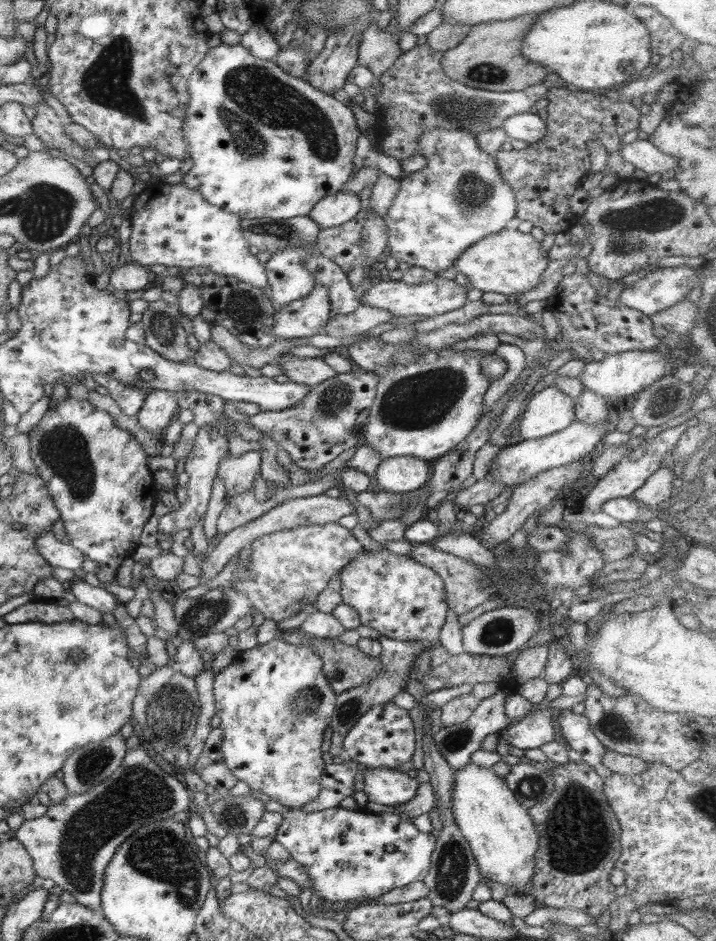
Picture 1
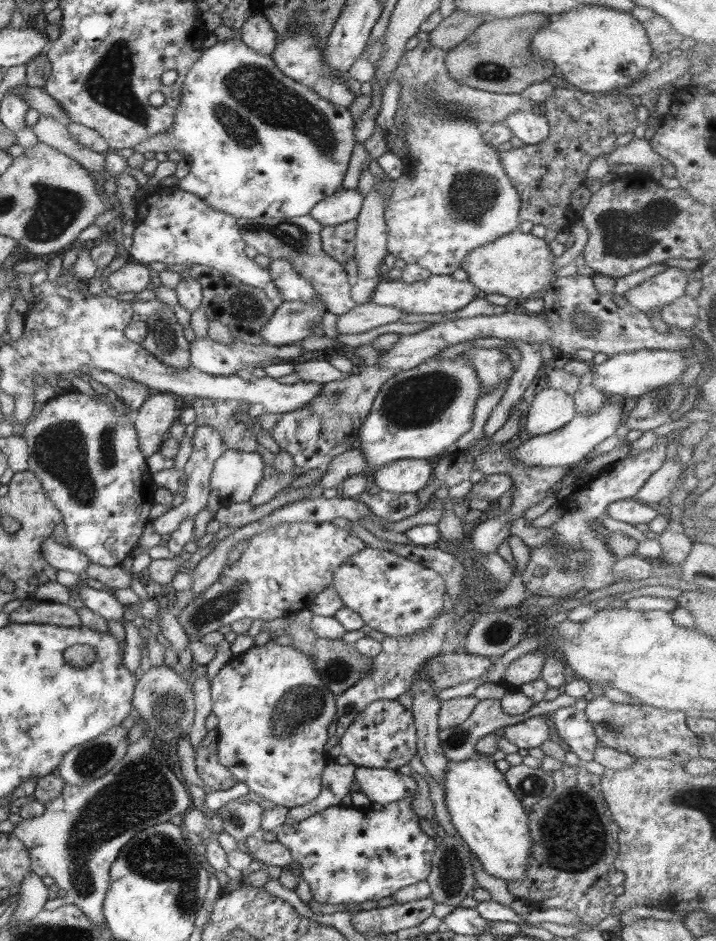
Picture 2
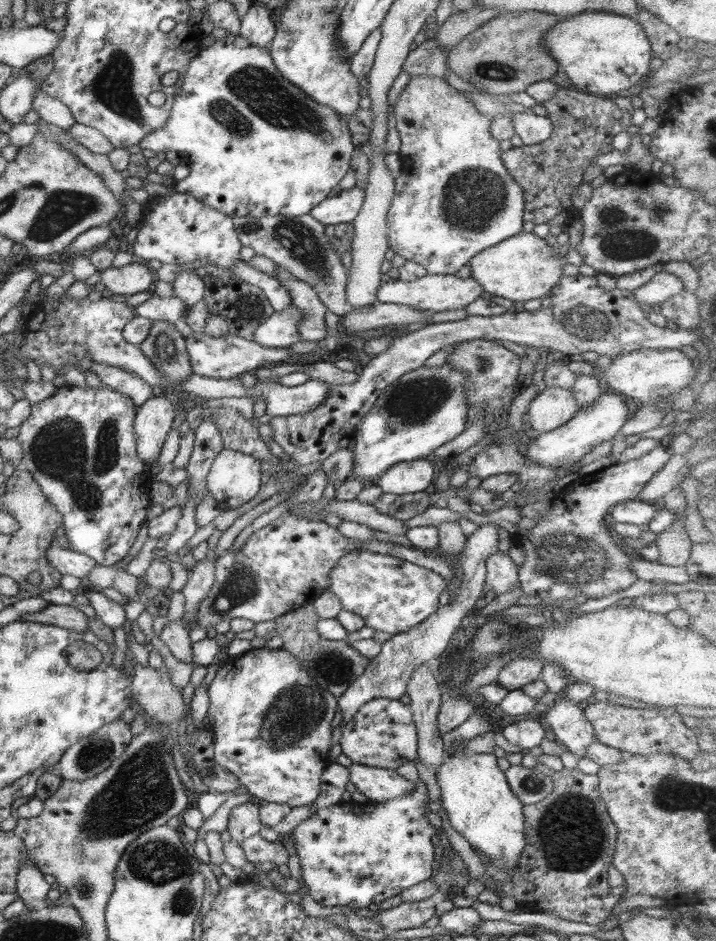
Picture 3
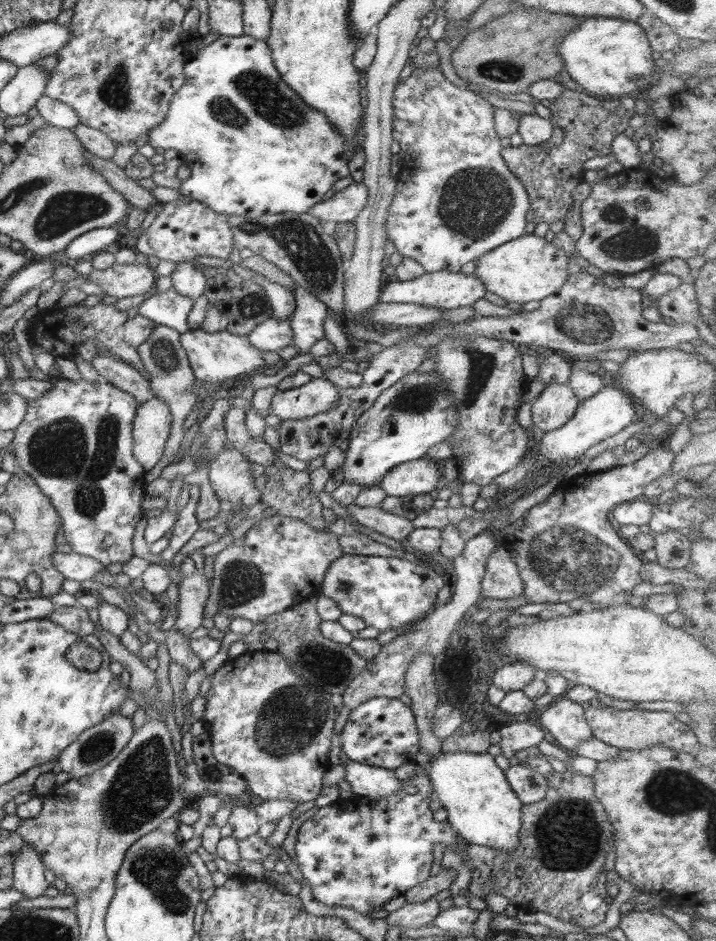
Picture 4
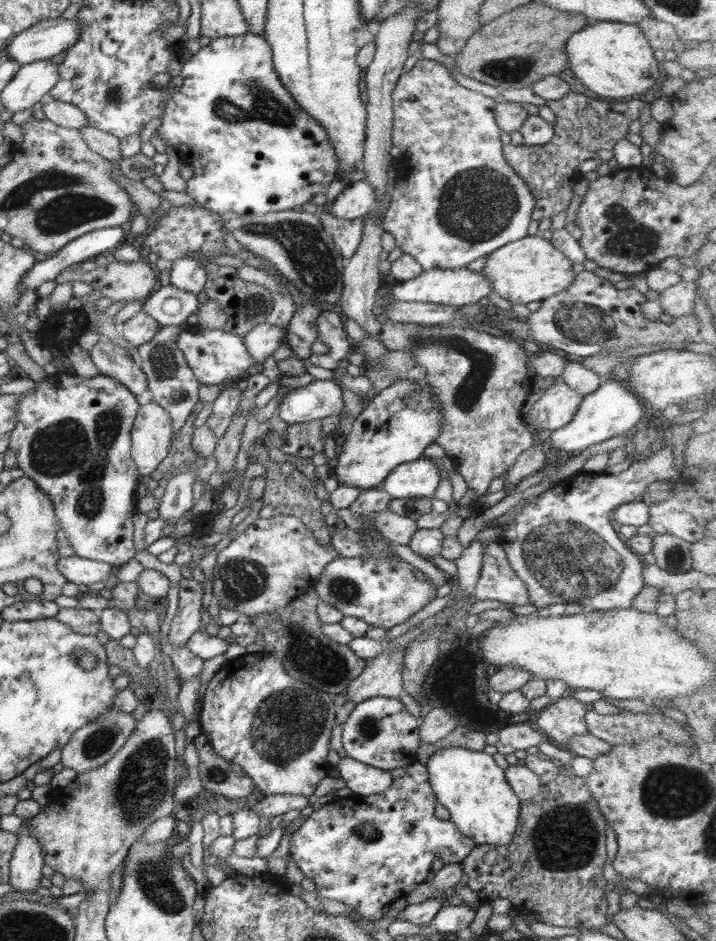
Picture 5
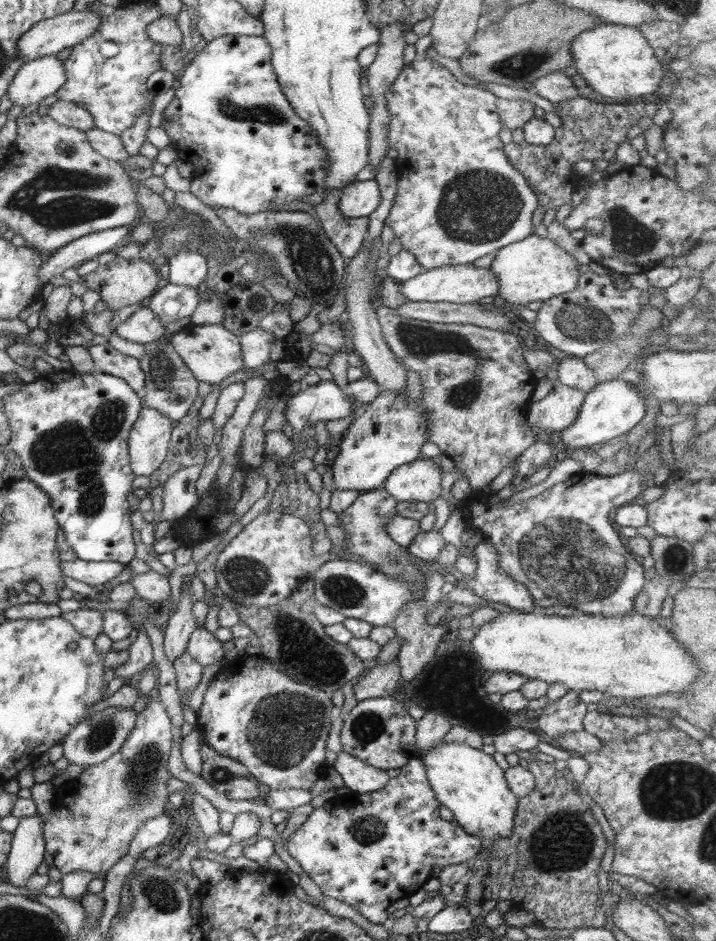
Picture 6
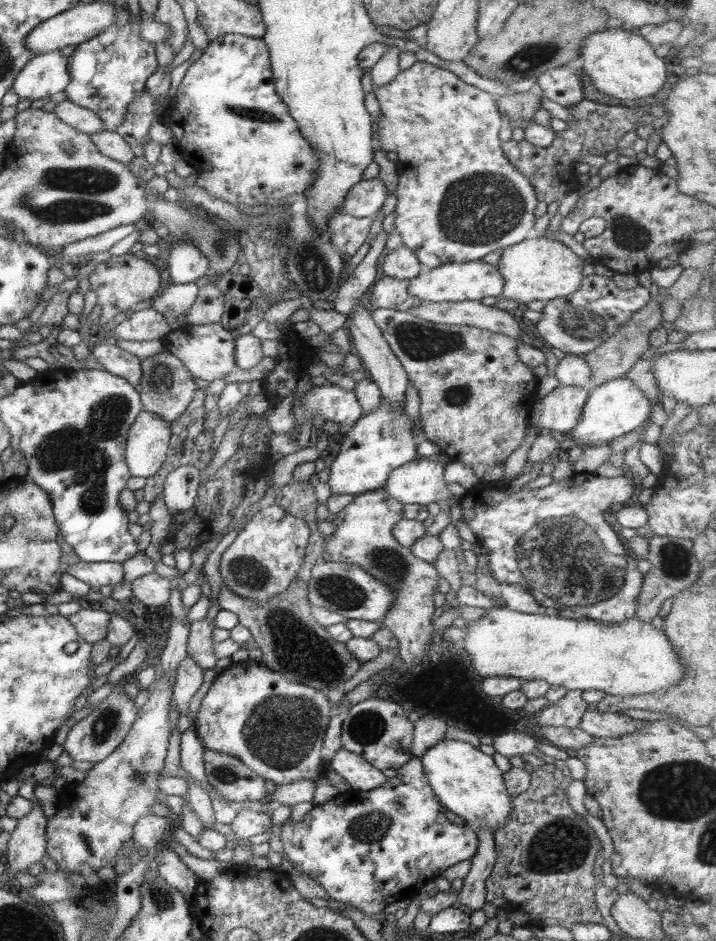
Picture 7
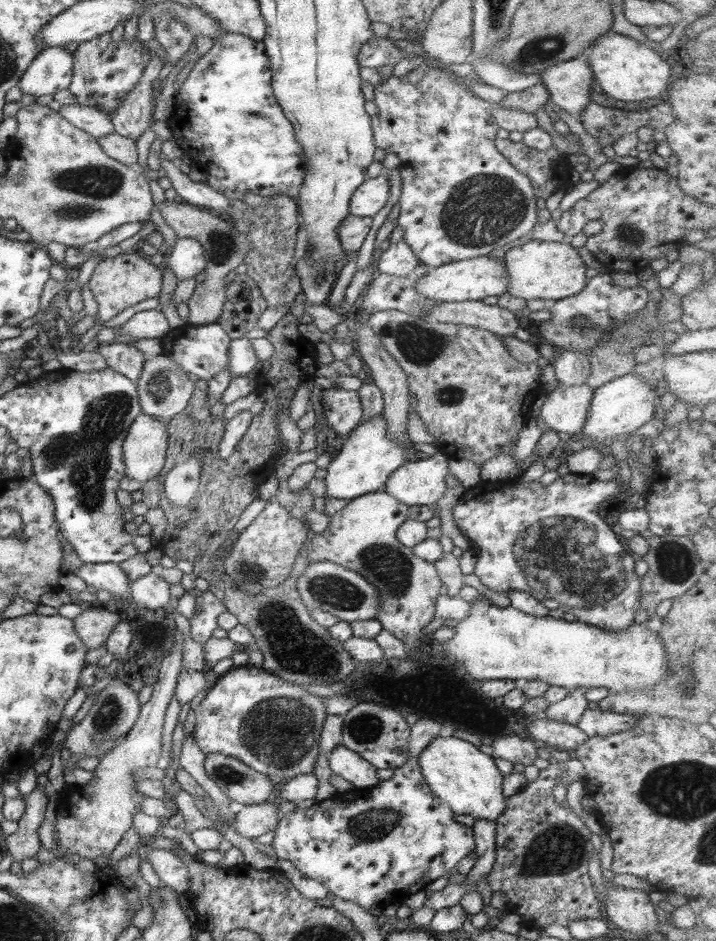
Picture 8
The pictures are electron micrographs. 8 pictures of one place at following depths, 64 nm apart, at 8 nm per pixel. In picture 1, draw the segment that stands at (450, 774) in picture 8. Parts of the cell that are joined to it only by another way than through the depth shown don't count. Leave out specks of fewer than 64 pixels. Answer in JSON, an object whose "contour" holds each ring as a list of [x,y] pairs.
{"contour":[[[472,762],[466,766],[463,766],[462,768],[459,768],[458,770],[455,770],[455,779],[453,782],[453,806],[451,807],[455,816],[455,821],[457,822],[459,829],[462,831],[462,834],[465,836],[466,842],[469,843],[480,875],[485,879],[490,879],[490,881],[503,884],[508,893],[520,895],[520,892],[518,892],[518,887],[526,887],[526,885],[530,885],[530,883],[532,883],[532,875],[534,875],[534,853],[536,853],[536,850],[538,850],[538,838],[540,838],[540,836],[538,836],[536,825],[534,824],[534,821],[528,812],[529,808],[526,808],[516,798],[514,791],[508,788],[508,785],[506,782],[504,782],[502,776],[498,776],[491,768],[476,766]]]}

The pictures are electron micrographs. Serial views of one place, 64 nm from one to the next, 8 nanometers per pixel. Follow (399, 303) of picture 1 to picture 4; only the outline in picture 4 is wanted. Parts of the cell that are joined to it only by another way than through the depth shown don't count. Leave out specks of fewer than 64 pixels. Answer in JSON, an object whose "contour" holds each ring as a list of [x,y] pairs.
{"contour":[[[425,272],[420,278],[401,281],[397,278],[389,279],[388,284],[381,288],[379,302],[393,302],[402,304],[421,304],[432,308],[460,308],[460,306],[473,305],[474,302],[484,298],[485,284],[475,275],[466,275],[458,272]]]}

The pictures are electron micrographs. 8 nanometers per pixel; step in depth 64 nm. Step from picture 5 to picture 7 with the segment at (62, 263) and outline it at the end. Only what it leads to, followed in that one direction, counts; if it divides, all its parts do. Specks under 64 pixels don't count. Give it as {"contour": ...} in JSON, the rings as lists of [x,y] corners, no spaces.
{"contour":[[[126,224],[124,226],[117,226],[112,230],[107,230],[105,233],[97,234],[96,236],[85,238],[81,241],[70,243],[62,247],[61,257],[59,261],[53,259],[56,267],[60,267],[62,262],[66,264],[71,263],[74,258],[82,260],[82,263],[90,259],[93,254],[99,252],[112,252],[115,245],[120,243],[128,234],[132,234],[134,230],[140,227],[139,224]]]}

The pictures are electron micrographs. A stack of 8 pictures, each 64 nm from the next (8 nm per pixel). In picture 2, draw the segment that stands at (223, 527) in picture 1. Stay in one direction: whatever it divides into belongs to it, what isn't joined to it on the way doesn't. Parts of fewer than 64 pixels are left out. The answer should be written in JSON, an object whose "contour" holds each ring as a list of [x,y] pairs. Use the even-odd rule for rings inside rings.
{"contour":[[[358,446],[335,456],[330,462],[322,466],[324,472],[319,485],[325,488],[337,488],[337,486],[348,476],[364,473],[369,470],[369,462]],[[311,487],[290,489],[289,491],[288,489],[287,491],[284,490],[281,495],[277,495],[271,502],[262,506],[250,506],[248,502],[242,502],[242,504],[230,504],[226,508],[222,507],[216,512],[215,520],[220,524],[229,526],[230,530],[243,527],[244,525],[268,517],[273,511],[284,507],[286,503],[302,497]]]}

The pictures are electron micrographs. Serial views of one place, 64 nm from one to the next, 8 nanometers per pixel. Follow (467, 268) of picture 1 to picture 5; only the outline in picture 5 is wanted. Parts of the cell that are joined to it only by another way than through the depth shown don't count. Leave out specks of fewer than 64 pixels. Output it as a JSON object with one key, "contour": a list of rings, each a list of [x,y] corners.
{"contour":[[[528,235],[516,242],[509,242],[486,257],[481,270],[490,280],[494,292],[512,304],[528,304],[546,300],[549,296],[566,290],[574,280],[573,263],[542,236]]]}

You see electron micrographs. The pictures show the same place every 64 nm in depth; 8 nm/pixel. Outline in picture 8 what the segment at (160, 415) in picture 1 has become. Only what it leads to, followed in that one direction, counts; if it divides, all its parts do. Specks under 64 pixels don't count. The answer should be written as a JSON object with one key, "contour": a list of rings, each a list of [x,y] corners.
{"contour":[[[141,413],[130,426],[122,444],[126,474],[145,483],[158,476],[168,449],[166,425]]]}

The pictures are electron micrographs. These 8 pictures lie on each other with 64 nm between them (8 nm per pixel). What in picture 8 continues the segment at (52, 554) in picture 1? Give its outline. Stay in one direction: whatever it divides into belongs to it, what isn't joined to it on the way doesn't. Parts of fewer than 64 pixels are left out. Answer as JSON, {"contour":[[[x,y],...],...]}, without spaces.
{"contour":[[[84,563],[76,572],[87,585],[94,586],[97,590],[108,590],[112,598],[132,601],[131,581],[119,563],[86,564]]]}

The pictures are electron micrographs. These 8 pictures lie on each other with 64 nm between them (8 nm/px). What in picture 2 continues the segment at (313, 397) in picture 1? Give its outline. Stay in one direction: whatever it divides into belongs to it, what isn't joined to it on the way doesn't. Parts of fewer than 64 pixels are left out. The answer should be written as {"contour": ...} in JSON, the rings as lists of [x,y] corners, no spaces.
{"contour":[[[580,275],[559,277],[556,284],[544,295],[544,306],[540,316],[536,314],[515,314],[511,308],[506,313],[492,316],[475,316],[460,318],[433,324],[416,334],[401,335],[392,348],[380,356],[380,361],[367,367],[360,374],[352,374],[342,381],[336,380],[324,384],[320,394],[300,410],[286,414],[268,414],[258,416],[258,422],[264,432],[276,441],[282,451],[292,456],[295,465],[305,470],[322,468],[335,456],[356,448],[358,428],[370,414],[375,399],[384,382],[392,376],[420,366],[447,346],[474,340],[476,338],[501,338],[507,341],[522,341],[528,344],[548,343],[560,352],[577,352],[588,348],[594,353],[602,352],[608,356],[620,353],[670,348],[682,350],[692,347],[697,340],[689,331],[673,335],[658,333],[650,315],[632,306],[622,294],[613,292],[600,293],[594,287],[592,276]]]}

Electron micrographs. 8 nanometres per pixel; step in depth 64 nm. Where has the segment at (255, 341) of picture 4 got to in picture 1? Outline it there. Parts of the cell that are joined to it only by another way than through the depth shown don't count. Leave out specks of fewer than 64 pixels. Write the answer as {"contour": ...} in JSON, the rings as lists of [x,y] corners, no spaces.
{"contour":[[[315,285],[307,297],[295,300],[273,314],[271,331],[277,339],[306,338],[323,332],[330,318],[327,288]]]}

